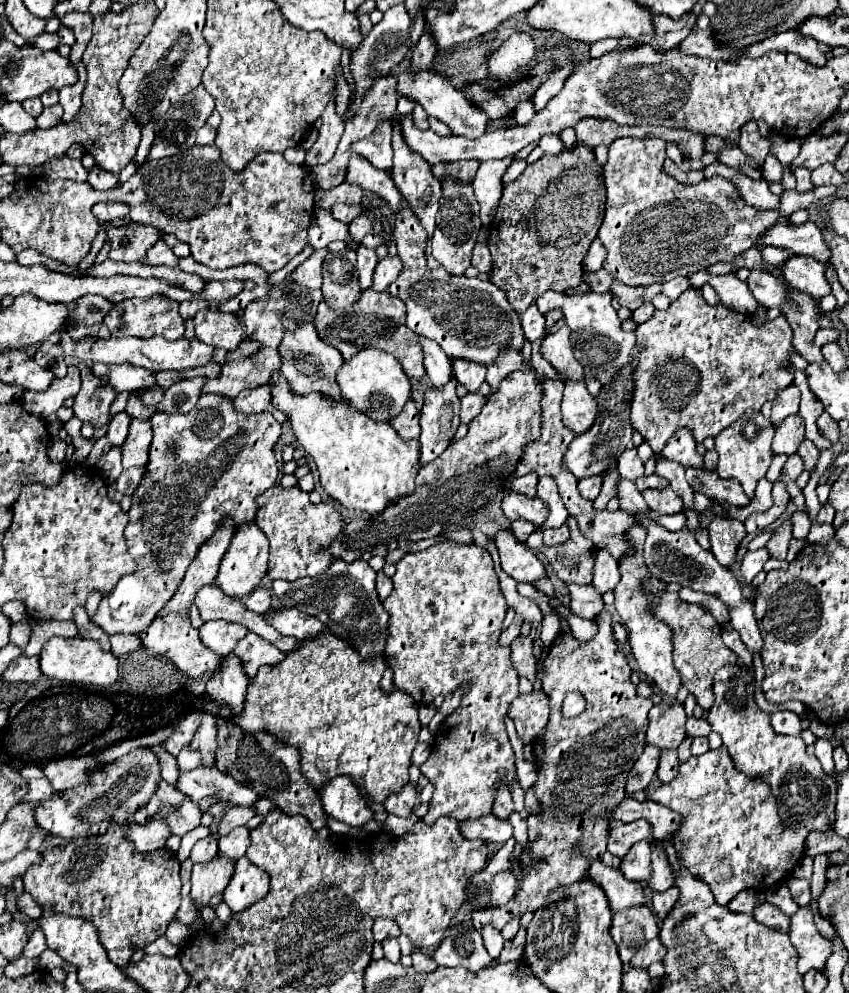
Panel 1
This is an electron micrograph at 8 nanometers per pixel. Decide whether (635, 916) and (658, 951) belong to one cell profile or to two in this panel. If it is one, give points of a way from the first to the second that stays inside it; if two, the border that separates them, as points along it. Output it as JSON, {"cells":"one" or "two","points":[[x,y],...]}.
{"cells":"two","points":[[628,968],[630,961],[632,960],[632,957],[642,947],[644,947],[644,945],[647,945],[652,939],[657,938]]}

